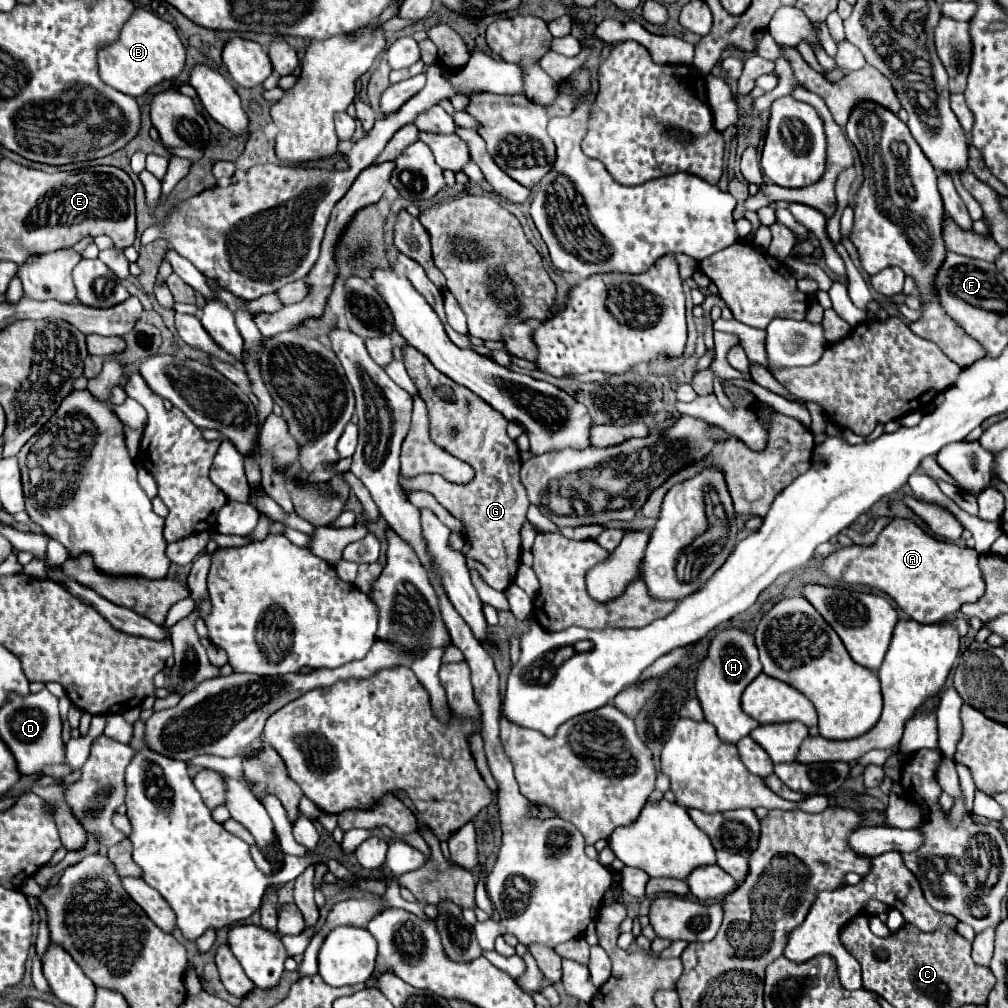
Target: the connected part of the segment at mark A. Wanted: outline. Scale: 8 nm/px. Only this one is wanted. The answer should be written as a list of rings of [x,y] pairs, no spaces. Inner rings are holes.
[[[895,518],[871,546],[843,546],[821,560],[821,572],[835,582],[861,584],[885,592],[897,606],[921,624],[937,624],[953,616],[961,604],[975,602],[985,592],[975,548],[937,540],[909,518]]]

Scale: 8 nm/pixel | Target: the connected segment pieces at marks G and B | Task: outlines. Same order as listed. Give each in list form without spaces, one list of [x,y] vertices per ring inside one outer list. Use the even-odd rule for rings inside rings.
[[[405,346],[403,362],[431,414],[433,440],[439,446],[445,446],[445,450],[449,450],[457,458],[471,464],[475,468],[475,478],[465,486],[457,486],[453,482],[447,482],[439,474],[421,474],[413,482],[405,482],[405,478],[401,478],[401,486],[405,486],[405,490],[419,488],[431,492],[443,508],[459,518],[467,528],[465,538],[471,544],[471,550],[465,556],[467,566],[475,568],[491,588],[505,590],[513,582],[513,576],[521,562],[519,530],[525,522],[529,506],[527,490],[519,480],[519,448],[507,436],[509,422],[469,388],[441,374],[419,350]]]
[[[135,10],[123,26],[117,44],[99,50],[99,74],[111,88],[129,96],[143,96],[163,80],[177,78],[185,68],[185,46],[177,30],[147,10]]]

